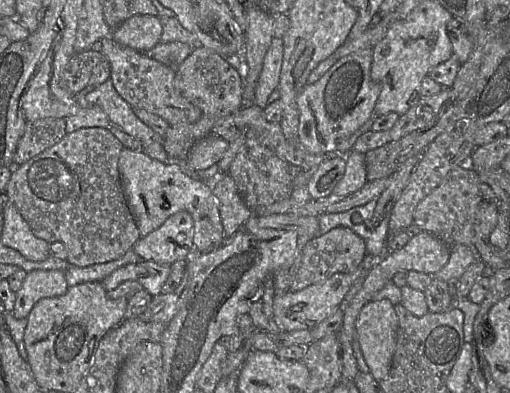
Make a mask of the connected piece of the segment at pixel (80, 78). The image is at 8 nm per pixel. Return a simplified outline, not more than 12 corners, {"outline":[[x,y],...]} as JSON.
{"outline":[[100,51],[75,54],[62,72],[62,86],[77,96],[111,75]]}

